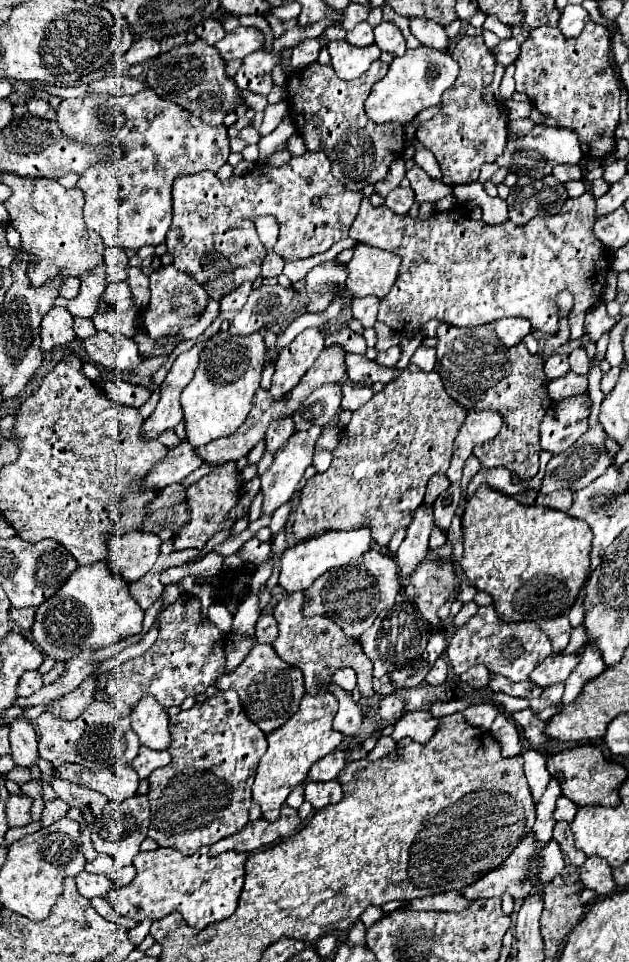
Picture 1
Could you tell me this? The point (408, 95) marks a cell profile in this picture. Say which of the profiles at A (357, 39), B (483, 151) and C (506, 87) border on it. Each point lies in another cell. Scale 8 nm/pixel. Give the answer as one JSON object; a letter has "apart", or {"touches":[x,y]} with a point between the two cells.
{"A":"apart","B":{"touches":[455,78]},"C":"apart"}

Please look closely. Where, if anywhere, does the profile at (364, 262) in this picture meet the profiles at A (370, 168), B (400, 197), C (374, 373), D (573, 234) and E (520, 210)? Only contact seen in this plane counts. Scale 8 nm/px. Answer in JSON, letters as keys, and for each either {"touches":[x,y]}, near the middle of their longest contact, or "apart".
{"A":"apart","B":"apart","C":"apart","D":{"touches":[387,251]},"E":"apart"}

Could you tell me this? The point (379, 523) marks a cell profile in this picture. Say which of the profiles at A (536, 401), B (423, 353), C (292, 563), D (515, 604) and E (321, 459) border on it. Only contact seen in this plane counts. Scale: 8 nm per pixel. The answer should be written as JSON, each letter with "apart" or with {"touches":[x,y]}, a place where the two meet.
{"A":{"touches":[447,392]},"B":{"touches":[421,367]},"C":{"touches":[339,530]},"D":"apart","E":{"touches":[329,465]}}

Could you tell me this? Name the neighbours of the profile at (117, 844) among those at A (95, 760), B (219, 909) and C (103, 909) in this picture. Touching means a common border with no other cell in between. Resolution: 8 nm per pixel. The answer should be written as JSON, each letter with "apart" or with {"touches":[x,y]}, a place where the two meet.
{"A":"apart","B":{"touches":[135,856]},"C":"apart"}

